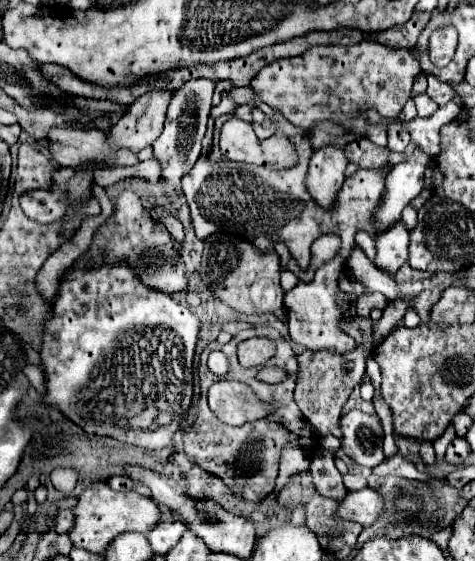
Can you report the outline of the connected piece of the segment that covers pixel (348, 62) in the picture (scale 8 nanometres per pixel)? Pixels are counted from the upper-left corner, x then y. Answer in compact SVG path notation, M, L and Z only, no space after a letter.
M363 39L361 43L345 45L345 47L343 45L315 45L315 47L309 47L303 55L289 57L289 59L277 59L277 61L265 65L257 73L257 77L251 81L251 87L259 93L259 97L267 105L279 109L285 115L285 119L289 119L297 127L309 129L309 123L313 123L313 121L332 120L339 122L336 124L347 133L349 132L349 119L353 117L352 113L366 112L369 107L377 109L381 117L397 119L403 105L411 97L413 79L419 73L421 73L421 67L407 53L407 49L391 49L377 41Z

